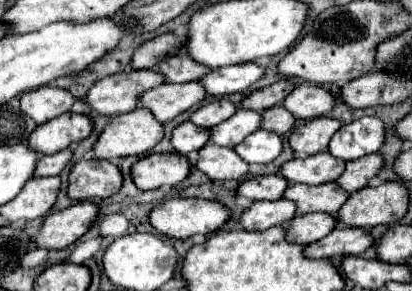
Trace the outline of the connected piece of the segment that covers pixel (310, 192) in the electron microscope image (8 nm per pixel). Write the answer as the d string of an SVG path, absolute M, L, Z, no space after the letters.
M337 182L321 186L291 184L285 192L285 198L297 204L297 214L307 214L307 212L337 214L339 208L349 198L349 192L345 192Z

